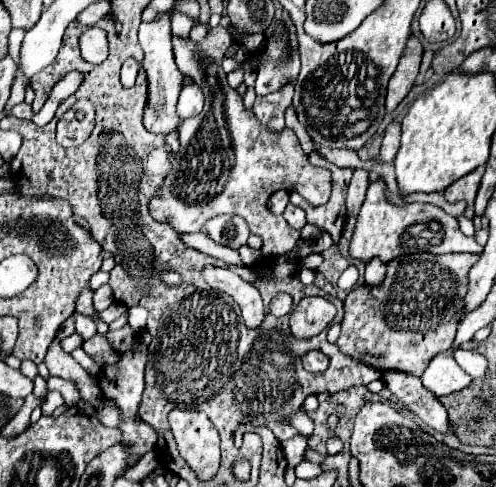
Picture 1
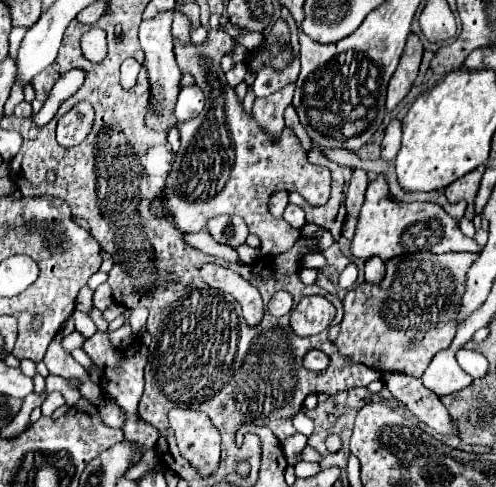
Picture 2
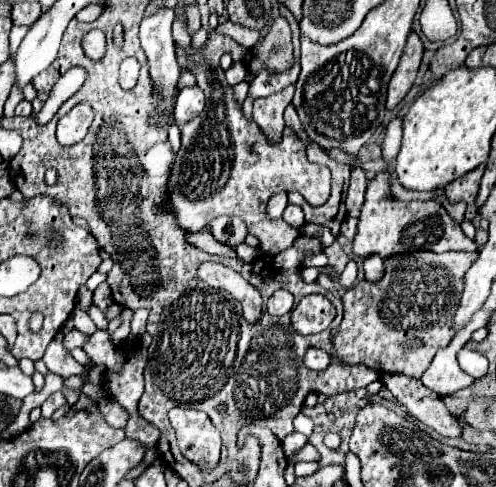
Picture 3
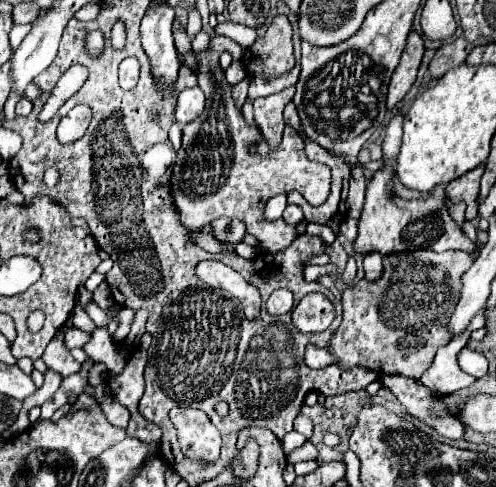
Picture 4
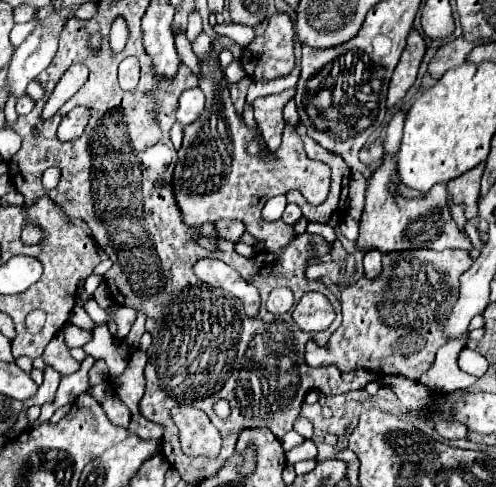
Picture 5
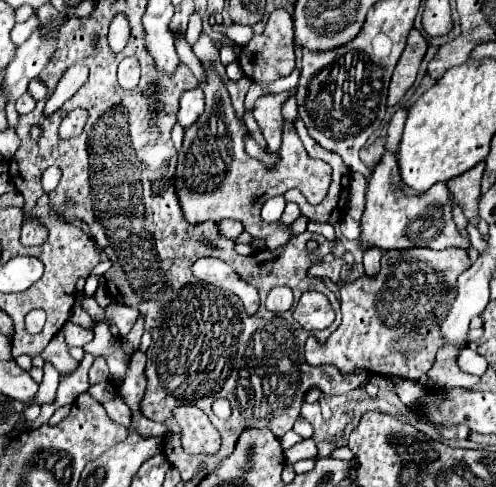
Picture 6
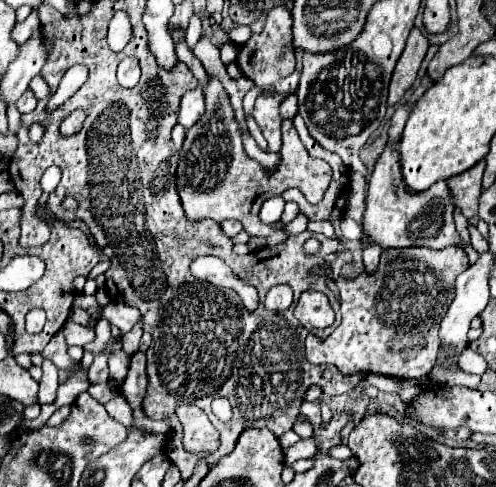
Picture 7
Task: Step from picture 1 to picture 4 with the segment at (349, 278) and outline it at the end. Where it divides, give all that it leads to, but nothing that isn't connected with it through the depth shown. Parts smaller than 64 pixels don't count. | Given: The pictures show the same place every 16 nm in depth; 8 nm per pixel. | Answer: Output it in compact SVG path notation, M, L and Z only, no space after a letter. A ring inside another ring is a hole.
M349 257L344 272L341 274L342 282L345 286L351 286L356 276L357 266L355 259Z

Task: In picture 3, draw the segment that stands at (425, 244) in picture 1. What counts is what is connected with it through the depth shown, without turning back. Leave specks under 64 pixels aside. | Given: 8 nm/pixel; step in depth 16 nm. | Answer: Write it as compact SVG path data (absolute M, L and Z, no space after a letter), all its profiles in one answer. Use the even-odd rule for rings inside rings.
M382 170L374 180L368 182L366 202L362 206L358 218L358 234L354 238L354 254L366 258L370 254L380 254L382 258L402 252L416 250L432 250L432 252L448 252L448 250L464 250L476 252L478 244L468 240L458 224L450 218L446 208L438 198L430 200L412 200L404 202L390 194L390 170Z

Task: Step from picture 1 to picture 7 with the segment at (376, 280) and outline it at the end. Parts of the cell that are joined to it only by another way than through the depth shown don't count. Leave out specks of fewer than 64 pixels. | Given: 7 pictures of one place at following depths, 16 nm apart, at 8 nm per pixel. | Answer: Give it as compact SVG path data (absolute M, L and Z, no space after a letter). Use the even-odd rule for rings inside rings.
M366 242L364 244L364 268L370 272L370 274L374 274L376 272L376 266L378 266L378 260L380 260L380 252L382 252L382 248L376 244L376 242Z

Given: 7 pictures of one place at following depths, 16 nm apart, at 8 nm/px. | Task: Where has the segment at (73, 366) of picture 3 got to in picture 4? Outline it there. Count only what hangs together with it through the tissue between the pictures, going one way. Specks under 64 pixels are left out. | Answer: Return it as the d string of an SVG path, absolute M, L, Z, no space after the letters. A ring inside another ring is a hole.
M62 331L52 338L42 359L48 368L58 372L62 377L70 376L80 370L80 363L70 356L70 350L64 345L64 333Z

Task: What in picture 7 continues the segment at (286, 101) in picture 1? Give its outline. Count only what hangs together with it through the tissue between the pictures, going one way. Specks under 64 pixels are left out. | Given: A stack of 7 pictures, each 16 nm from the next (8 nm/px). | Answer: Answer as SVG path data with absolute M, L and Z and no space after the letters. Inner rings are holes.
M258 96L256 98L256 112L254 120L260 126L264 138L268 140L268 152L280 152L280 122L282 116L278 112L282 96Z

